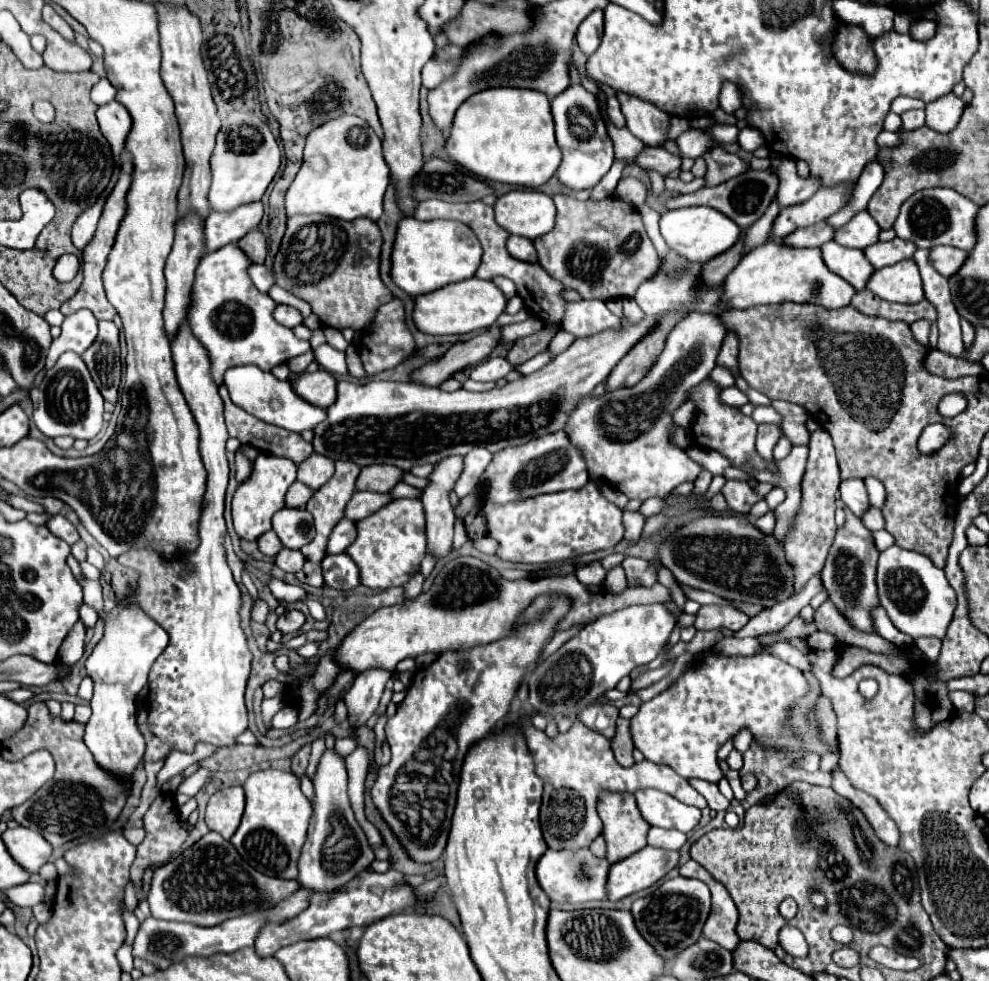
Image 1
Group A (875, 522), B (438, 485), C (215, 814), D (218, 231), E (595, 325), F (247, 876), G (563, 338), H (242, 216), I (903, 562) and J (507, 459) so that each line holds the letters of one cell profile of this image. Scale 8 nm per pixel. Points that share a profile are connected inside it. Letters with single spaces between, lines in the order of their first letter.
A
B
C
D H
E
F
G
I
J

